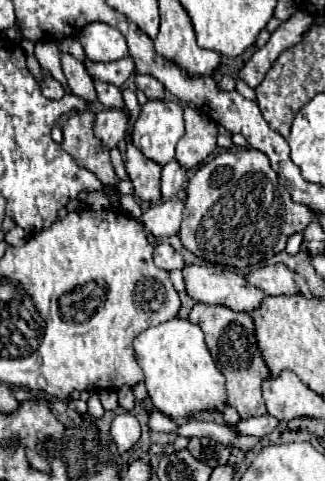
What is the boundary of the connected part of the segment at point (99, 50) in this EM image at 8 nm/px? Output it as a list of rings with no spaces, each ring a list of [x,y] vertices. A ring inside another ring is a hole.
[[[92,22],[84,26],[78,40],[92,62],[114,62],[128,56],[126,38],[114,26],[104,22]]]

